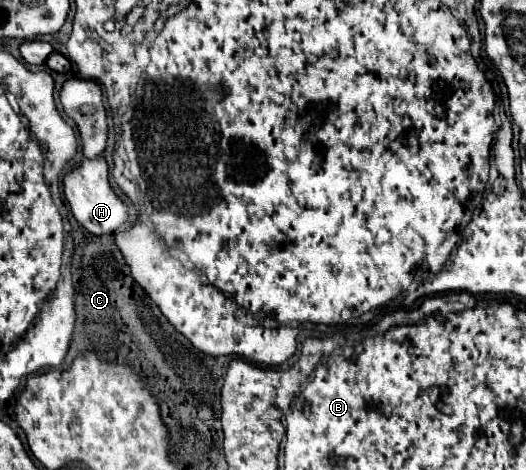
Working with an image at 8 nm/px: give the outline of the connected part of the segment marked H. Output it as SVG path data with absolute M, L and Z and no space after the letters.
M97 157L93 161L85 159L75 171L67 173L63 179L65 185L65 199L75 215L75 219L93 235L111 235L123 229L129 221L129 207L121 201L121 197L113 191L109 181L109 165L103 157Z

